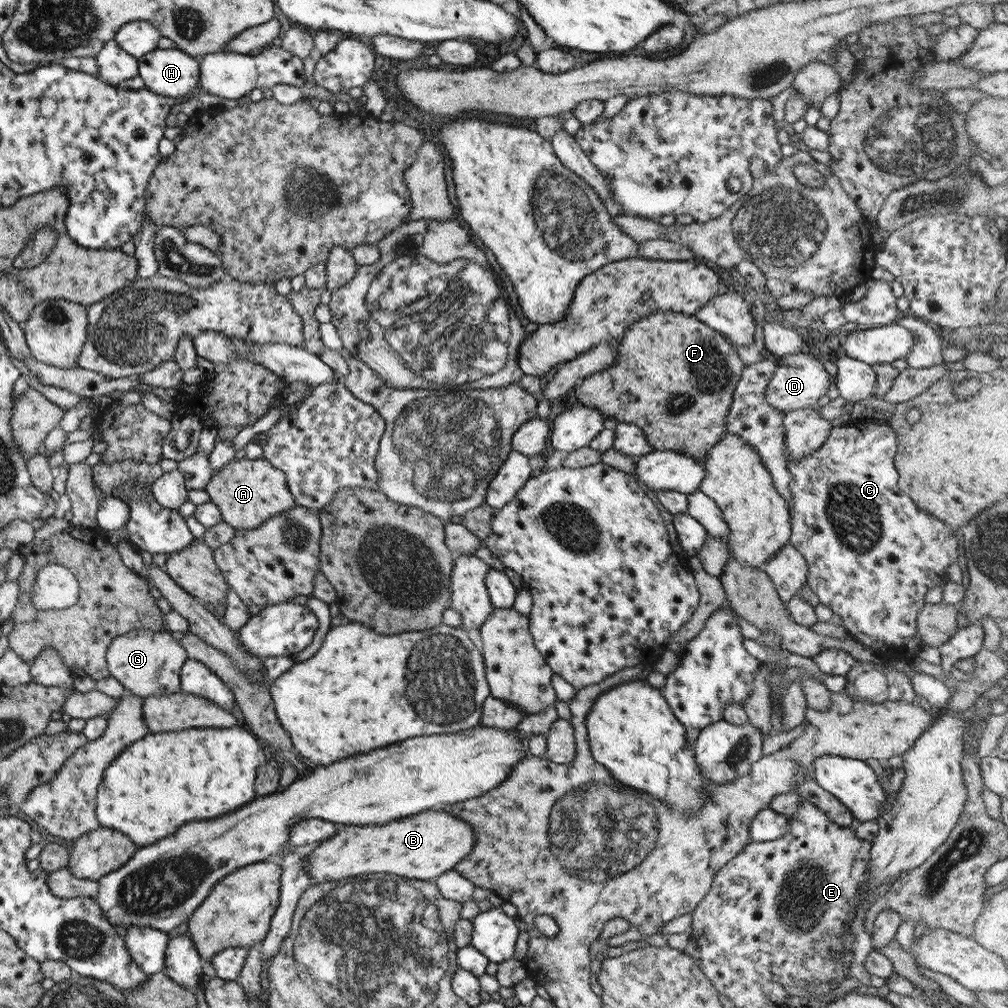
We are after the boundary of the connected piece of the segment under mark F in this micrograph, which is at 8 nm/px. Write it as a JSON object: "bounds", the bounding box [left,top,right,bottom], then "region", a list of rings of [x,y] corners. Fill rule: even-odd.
{"bounds":[574,311,744,459],"region":[[[657,311],[645,315],[629,325],[622,337],[617,340],[614,352],[616,353],[614,362],[606,370],[589,374],[579,386],[574,387],[577,403],[587,408],[599,410],[604,419],[613,419],[617,423],[631,423],[638,426],[643,431],[647,442],[657,451],[677,451],[695,459],[704,459],[713,444],[726,432],[725,418],[732,404],[732,392],[744,370],[743,362],[739,360],[739,356],[732,349],[732,346],[725,341],[725,337],[709,326],[705,326],[705,323],[697,320],[693,315],[684,315],[673,311]]]}

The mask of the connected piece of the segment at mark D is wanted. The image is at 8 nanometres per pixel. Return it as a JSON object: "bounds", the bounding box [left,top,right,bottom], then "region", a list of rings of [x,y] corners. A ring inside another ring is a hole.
{"bounds":[762,353,830,413],"region":[[[806,353],[789,354],[775,358],[776,368],[763,391],[762,400],[774,410],[787,413],[815,406],[819,397],[827,394],[830,377],[823,369],[822,362]]]}

